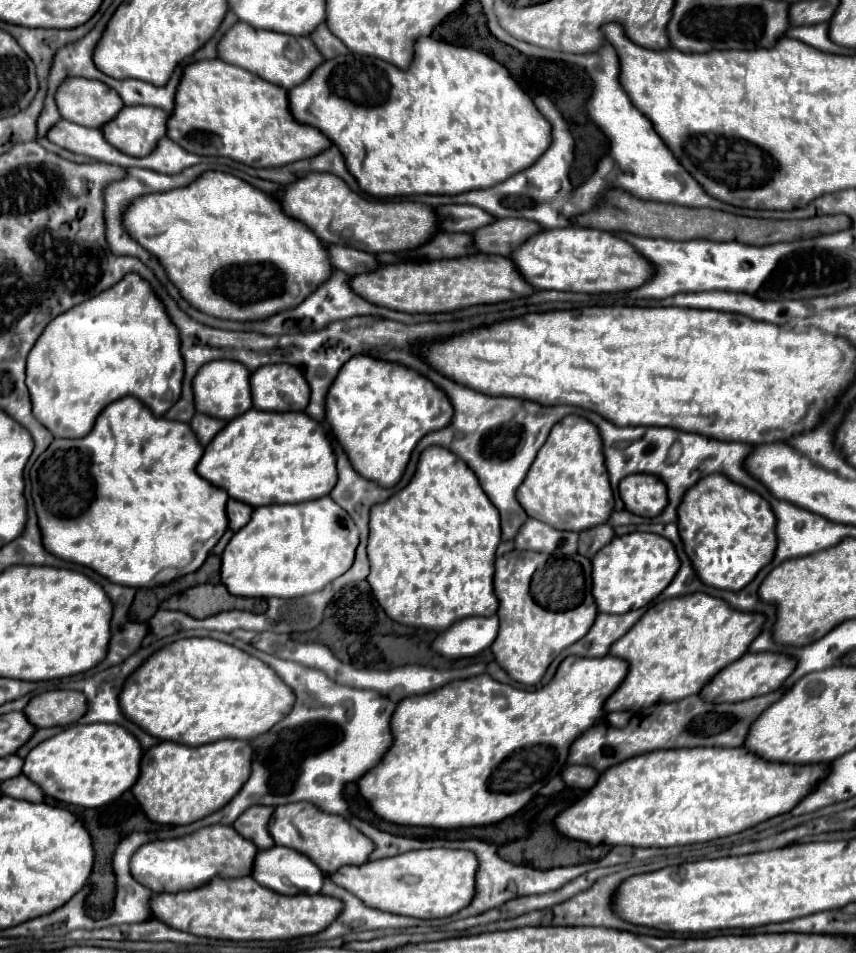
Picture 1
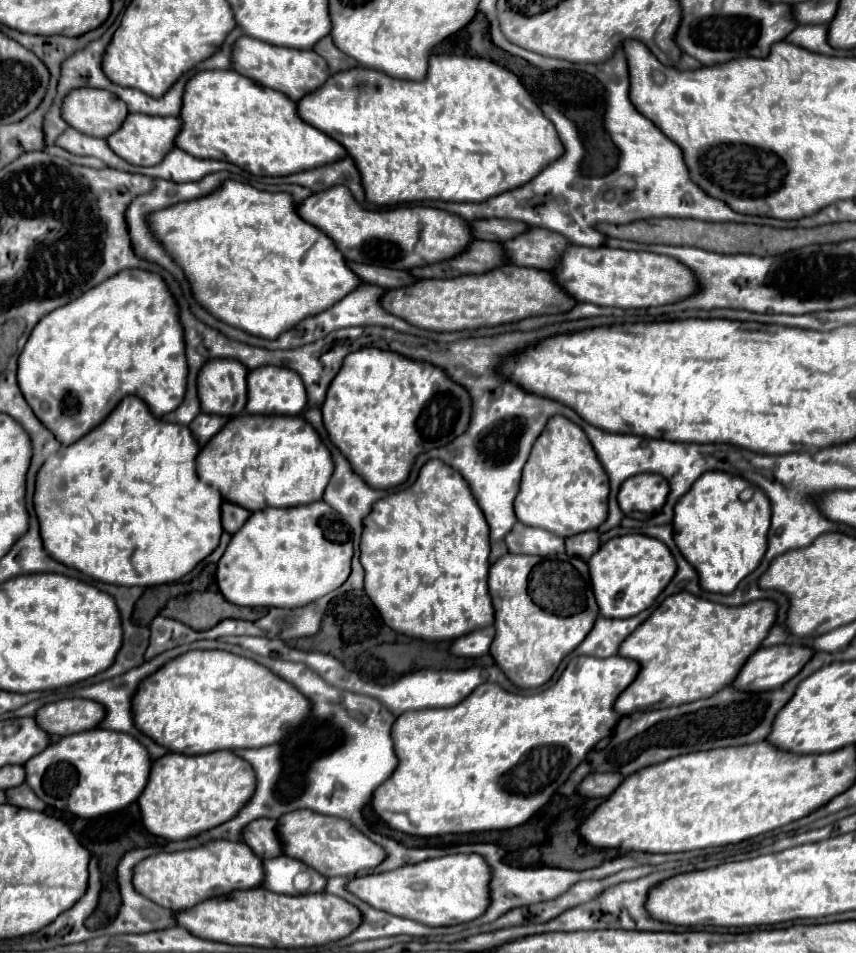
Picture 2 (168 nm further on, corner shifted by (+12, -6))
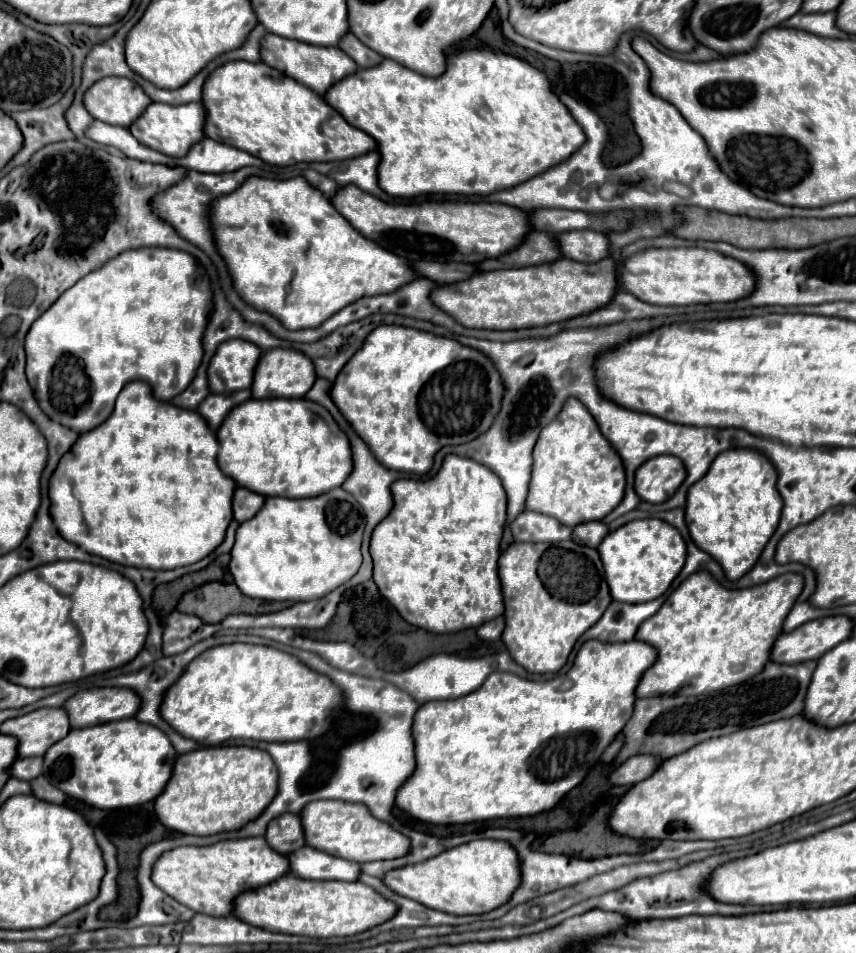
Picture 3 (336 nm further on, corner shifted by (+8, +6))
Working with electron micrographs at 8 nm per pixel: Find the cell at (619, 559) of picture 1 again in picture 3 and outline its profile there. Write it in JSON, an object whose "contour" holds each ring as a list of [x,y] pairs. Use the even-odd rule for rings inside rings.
{"contour":[[[644,518],[632,520],[610,532],[598,546],[598,552],[604,560],[612,598],[618,602],[636,604],[654,600],[670,588],[670,584],[684,566],[686,542],[680,532],[668,522],[658,518]]]}

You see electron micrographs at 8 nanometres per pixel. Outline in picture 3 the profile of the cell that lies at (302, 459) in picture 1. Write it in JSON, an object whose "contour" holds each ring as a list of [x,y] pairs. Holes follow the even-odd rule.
{"contour":[[[308,398],[246,400],[218,428],[218,444],[220,470],[262,496],[320,496],[342,486],[354,468],[348,436],[324,406]]]}

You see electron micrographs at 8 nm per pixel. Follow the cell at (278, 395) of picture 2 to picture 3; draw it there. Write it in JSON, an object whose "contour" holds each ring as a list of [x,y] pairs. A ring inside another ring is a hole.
{"contour":[[[274,348],[264,352],[258,362],[252,382],[252,396],[254,398],[304,398],[314,382],[316,382],[314,364],[304,352],[292,348]]]}

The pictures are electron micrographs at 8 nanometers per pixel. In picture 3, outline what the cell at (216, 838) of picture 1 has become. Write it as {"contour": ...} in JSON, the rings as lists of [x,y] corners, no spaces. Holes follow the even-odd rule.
{"contour":[[[264,838],[222,840],[204,848],[174,848],[156,862],[152,882],[180,904],[208,916],[230,916],[234,898],[246,890],[266,886],[288,874],[288,858],[274,852]]]}

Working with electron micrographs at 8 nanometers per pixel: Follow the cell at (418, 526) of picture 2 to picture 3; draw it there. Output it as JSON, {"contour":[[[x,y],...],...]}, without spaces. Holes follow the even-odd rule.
{"contour":[[[448,454],[444,458],[442,468],[438,470],[438,474],[434,478],[422,480],[422,482],[420,480],[406,480],[406,478],[396,480],[392,484],[392,494],[394,494],[396,504],[394,504],[392,512],[374,528],[372,542],[370,542],[370,554],[372,554],[372,560],[374,560],[374,582],[380,588],[380,594],[400,612],[400,616],[408,624],[414,624],[418,628],[434,633],[449,633],[482,626],[484,622],[504,614],[502,586],[500,586],[500,578],[498,578],[498,556],[500,556],[500,540],[502,540],[502,532],[504,532],[504,524],[506,524],[506,492],[502,488],[500,478],[472,458],[462,458],[462,456],[456,456],[456,454]]]}

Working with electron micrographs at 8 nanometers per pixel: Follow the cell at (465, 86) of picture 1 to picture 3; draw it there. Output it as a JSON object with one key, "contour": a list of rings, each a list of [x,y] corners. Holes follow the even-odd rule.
{"contour":[[[464,50],[450,56],[448,68],[440,78],[428,78],[392,60],[382,60],[374,68],[358,70],[340,80],[324,98],[348,124],[364,130],[378,142],[382,156],[380,188],[400,198],[426,194],[486,196],[506,190],[564,162],[586,142],[582,126],[552,92],[544,72],[524,60],[492,50]]]}

